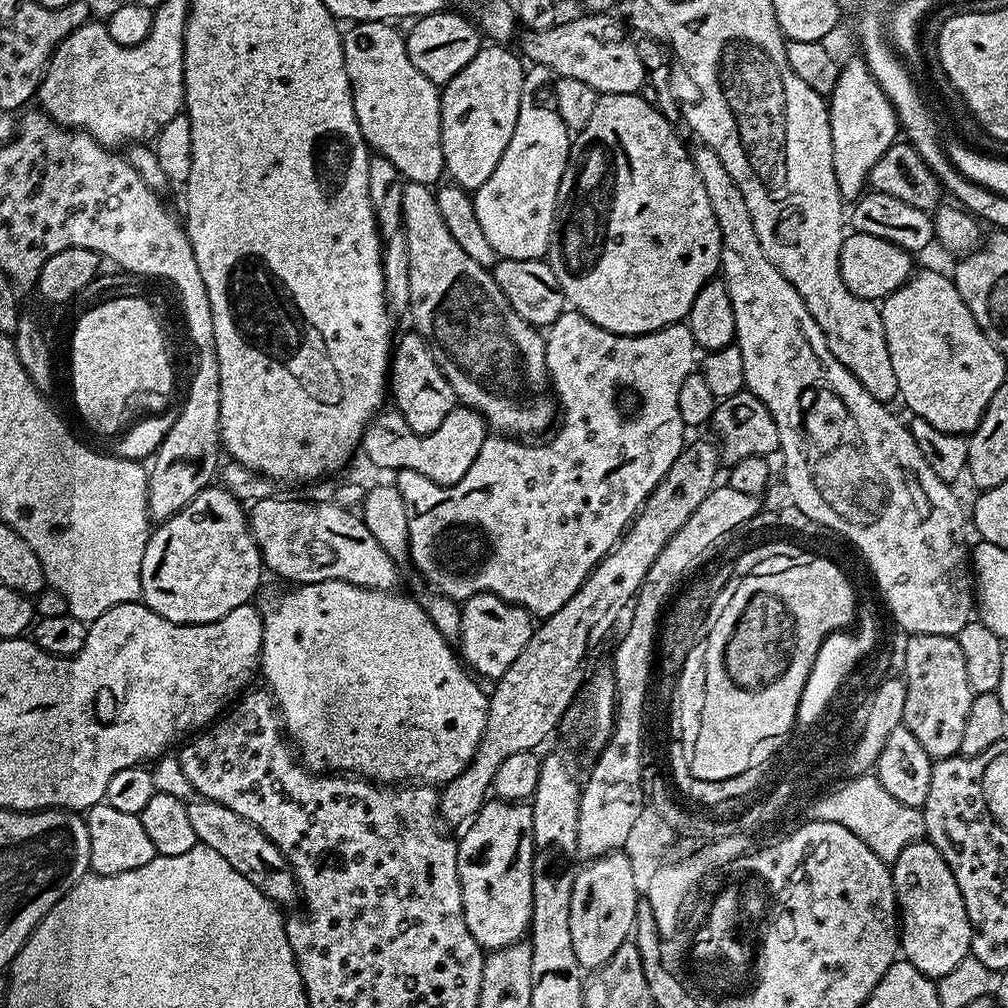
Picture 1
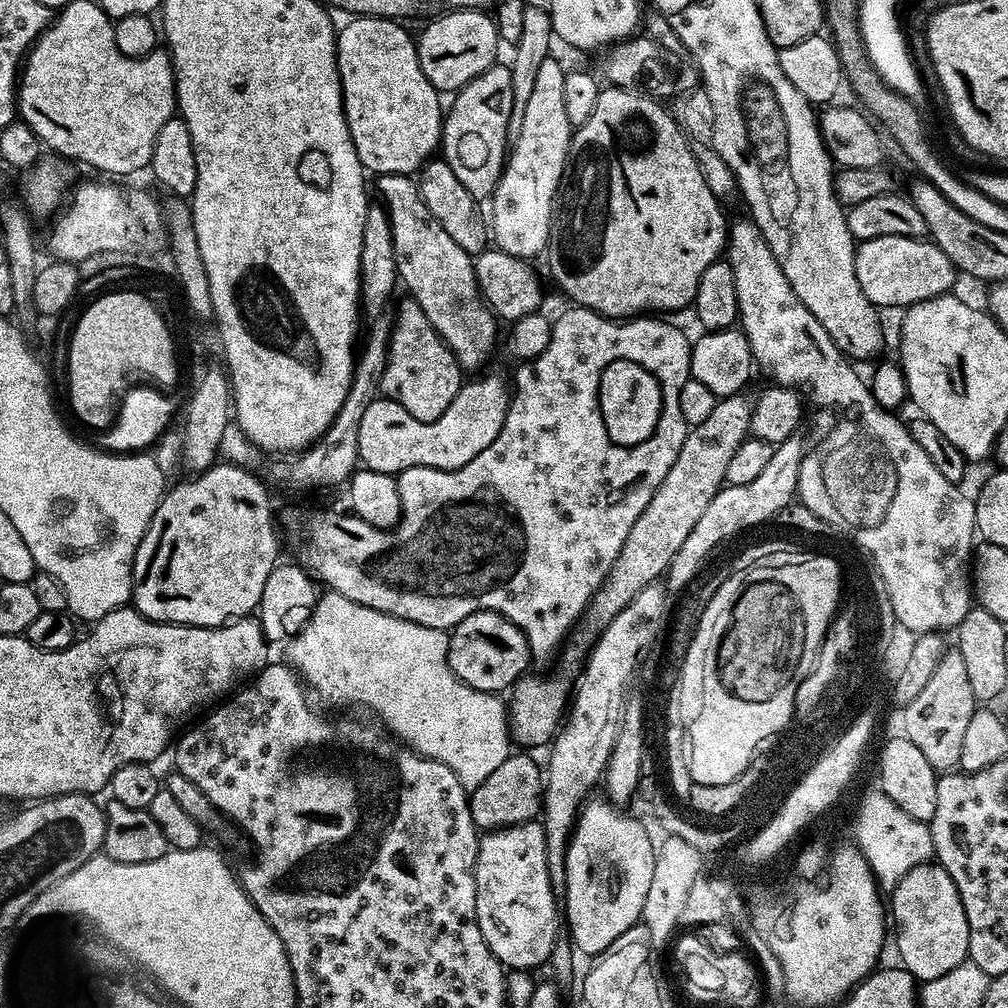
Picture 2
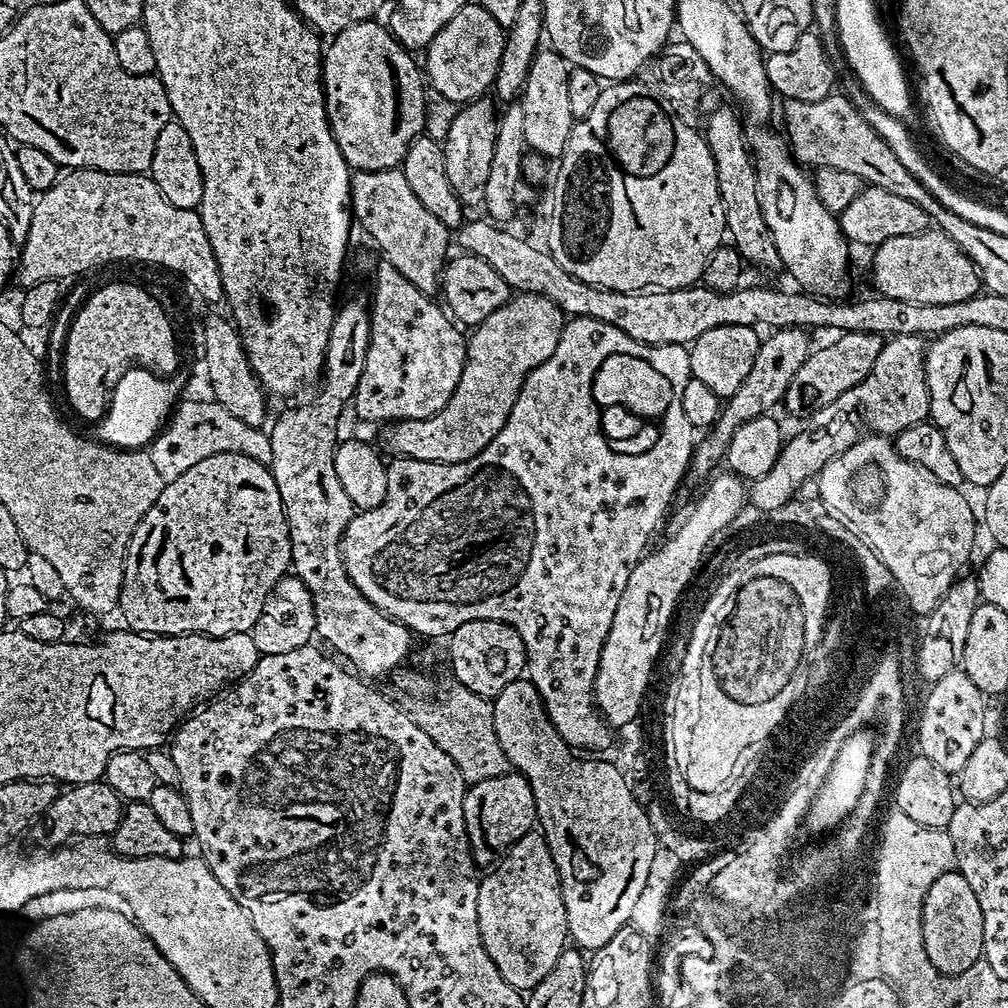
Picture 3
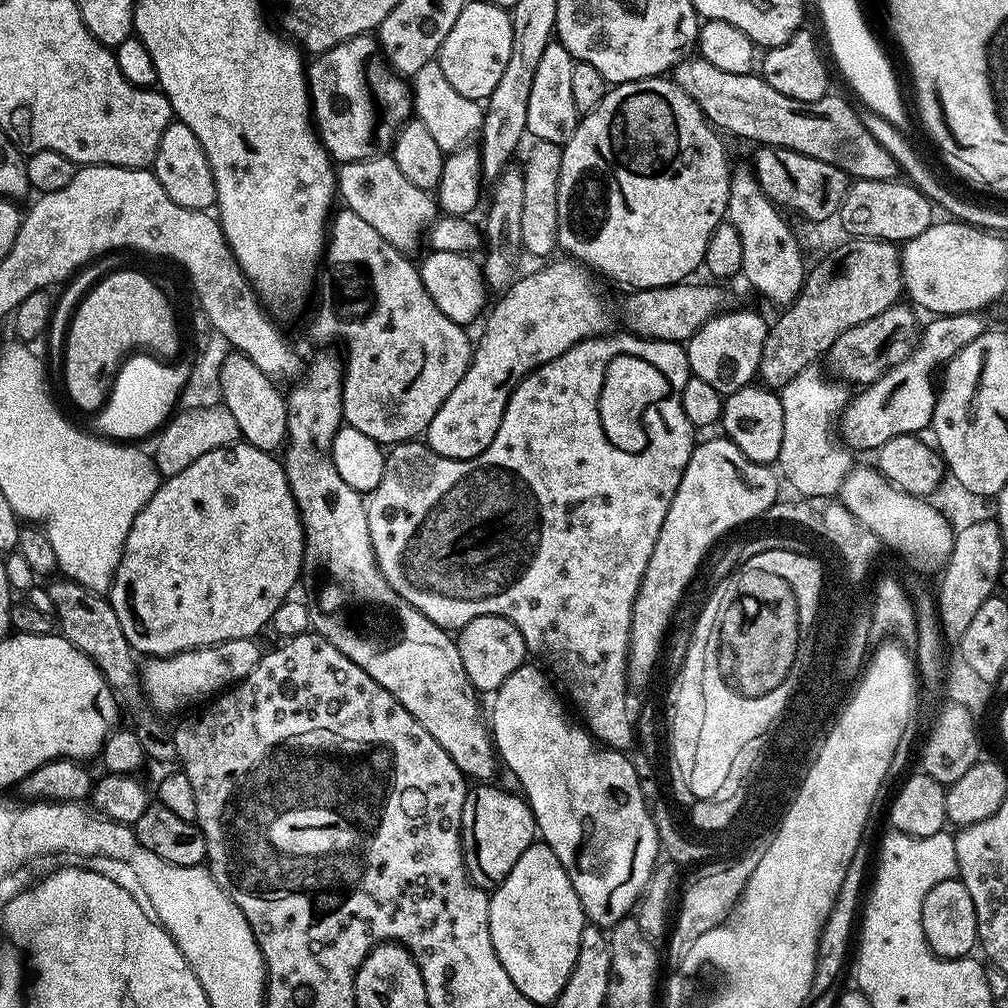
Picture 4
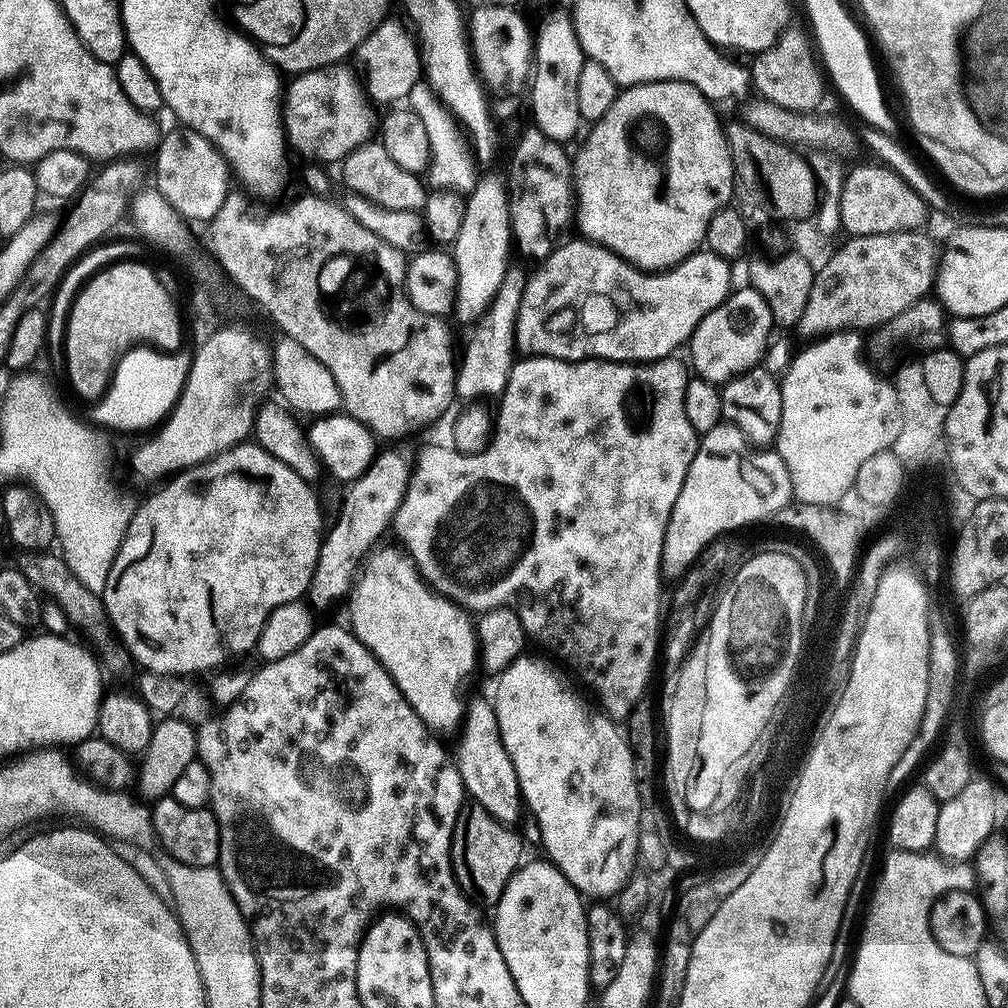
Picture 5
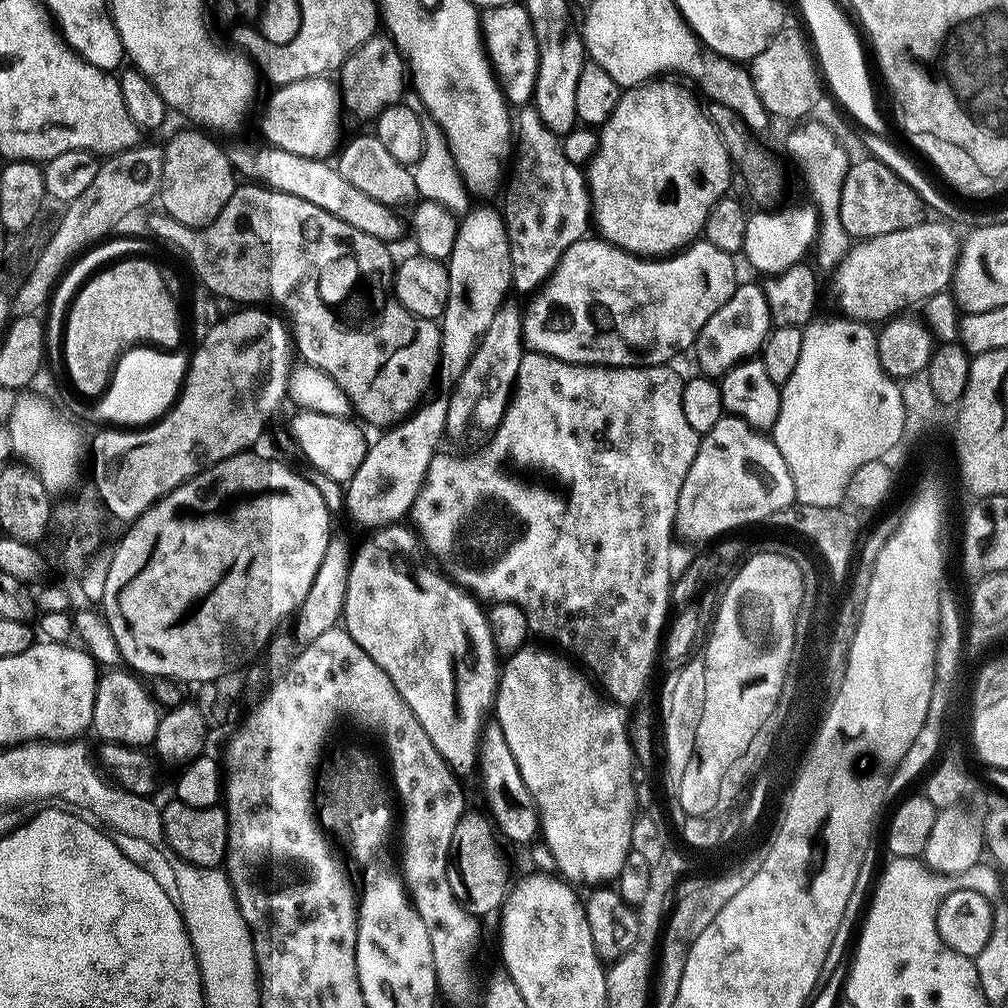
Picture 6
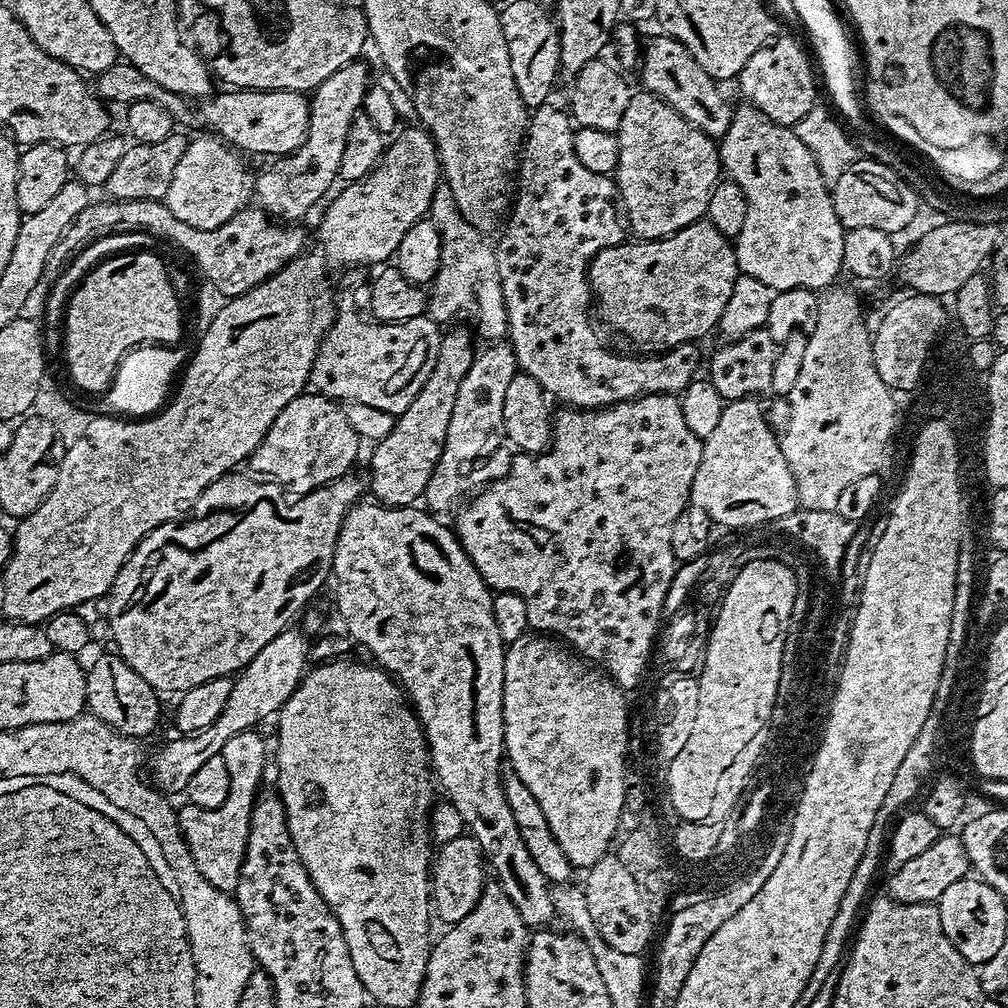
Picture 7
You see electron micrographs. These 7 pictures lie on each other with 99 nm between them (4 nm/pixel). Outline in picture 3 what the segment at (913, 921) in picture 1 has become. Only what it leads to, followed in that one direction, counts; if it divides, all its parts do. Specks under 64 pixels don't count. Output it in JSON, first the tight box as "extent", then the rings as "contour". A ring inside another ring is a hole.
{"extent":[920,870,984,976],"contour":[[[955,870],[942,874],[929,888],[924,898],[924,904],[920,907],[920,933],[926,958],[939,972],[948,976],[956,976],[962,970],[970,970],[974,962],[981,960],[984,954],[982,946],[982,910],[978,907],[978,898],[974,898],[974,890],[962,874]]]}

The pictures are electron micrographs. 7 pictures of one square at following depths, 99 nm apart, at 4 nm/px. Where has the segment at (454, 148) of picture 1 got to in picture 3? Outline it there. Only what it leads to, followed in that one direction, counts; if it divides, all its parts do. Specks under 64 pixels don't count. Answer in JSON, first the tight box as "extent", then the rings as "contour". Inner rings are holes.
{"extent":[442,98,498,206],"contour":[[[488,98],[469,100],[463,105],[457,111],[454,122],[450,122],[450,130],[442,142],[446,158],[446,178],[450,178],[454,194],[458,194],[460,203],[465,206],[483,205],[486,177],[490,174],[490,161],[494,159],[498,108],[495,108],[497,105],[491,99],[489,100]]]}

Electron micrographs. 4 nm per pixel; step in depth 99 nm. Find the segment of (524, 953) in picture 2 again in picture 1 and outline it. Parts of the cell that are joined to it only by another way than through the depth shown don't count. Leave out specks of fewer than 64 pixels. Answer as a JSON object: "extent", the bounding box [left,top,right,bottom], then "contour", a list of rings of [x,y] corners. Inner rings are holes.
{"extent":[458,798,534,950],"contour":[[[499,798],[489,799],[484,807],[472,817],[463,832],[464,837],[459,837],[458,840],[458,878],[462,886],[462,906],[466,914],[466,926],[470,926],[470,934],[474,934],[474,942],[478,942],[480,947],[485,950],[495,950],[521,943],[525,939],[532,922],[532,839],[534,838],[534,822],[532,821],[531,807],[524,802],[509,802]]]}

